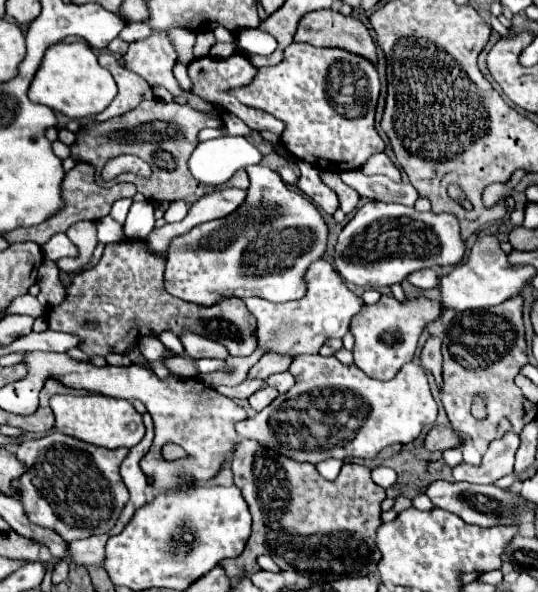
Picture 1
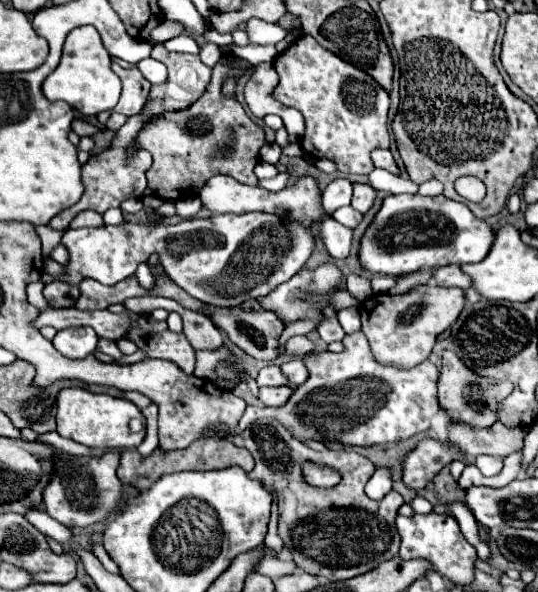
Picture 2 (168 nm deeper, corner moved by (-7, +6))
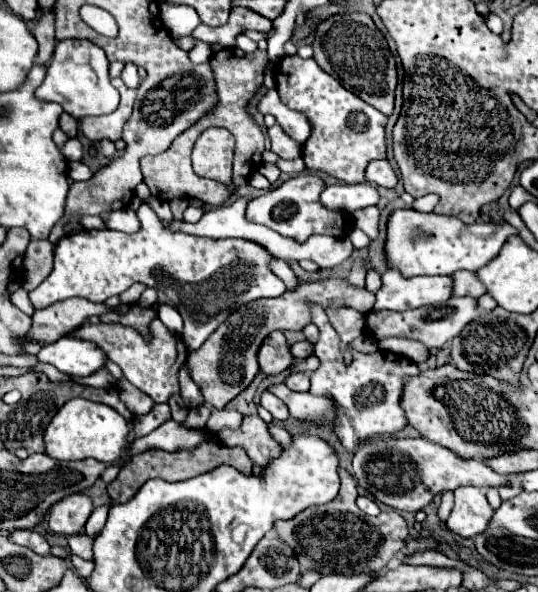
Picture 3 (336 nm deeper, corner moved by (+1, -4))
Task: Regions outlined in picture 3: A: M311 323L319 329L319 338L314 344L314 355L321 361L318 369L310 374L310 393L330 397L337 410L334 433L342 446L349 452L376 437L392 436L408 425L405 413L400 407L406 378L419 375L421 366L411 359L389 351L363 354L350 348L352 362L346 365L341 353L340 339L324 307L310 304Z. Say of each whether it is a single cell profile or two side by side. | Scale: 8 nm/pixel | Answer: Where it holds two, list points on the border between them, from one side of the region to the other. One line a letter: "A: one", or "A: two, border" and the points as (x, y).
A: one

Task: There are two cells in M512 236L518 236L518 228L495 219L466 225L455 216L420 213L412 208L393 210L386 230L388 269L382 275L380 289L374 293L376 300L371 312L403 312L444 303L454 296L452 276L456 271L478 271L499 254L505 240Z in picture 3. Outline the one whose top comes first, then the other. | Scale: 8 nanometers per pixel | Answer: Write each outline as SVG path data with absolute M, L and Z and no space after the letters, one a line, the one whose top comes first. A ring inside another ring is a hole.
M410 209L393 210L389 217L386 230L386 260L388 268L395 268L404 275L405 278L417 276L453 276L456 271L476 272L491 259L495 258L505 240L512 236L518 236L518 228L510 223L502 223L492 219L488 223L478 221L472 225L466 225L455 216L436 215L432 213L420 213L420 211Z
M395 268L386 269L382 275L382 285L374 293L375 303L371 312L391 310L397 312L408 311L426 305L444 303L454 296L454 278L452 276L417 276L405 278Z

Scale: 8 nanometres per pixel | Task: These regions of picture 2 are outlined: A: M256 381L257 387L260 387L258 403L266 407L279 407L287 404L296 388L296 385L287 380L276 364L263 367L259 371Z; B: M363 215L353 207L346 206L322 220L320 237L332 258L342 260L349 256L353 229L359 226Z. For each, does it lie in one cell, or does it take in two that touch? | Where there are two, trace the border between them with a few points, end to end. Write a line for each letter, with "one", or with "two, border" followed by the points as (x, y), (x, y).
A: two, border (260, 388), (266, 385), (280, 384), (287, 384), (293, 388)
B: two, border (332, 215), (337, 221), (352, 230)

